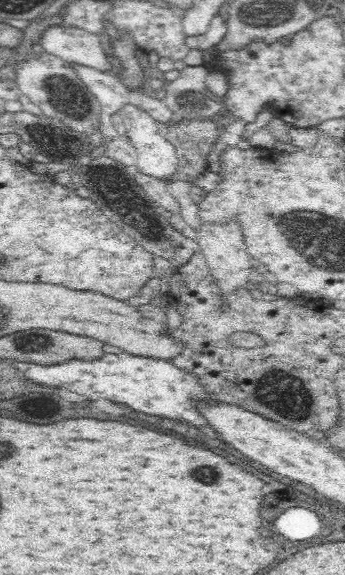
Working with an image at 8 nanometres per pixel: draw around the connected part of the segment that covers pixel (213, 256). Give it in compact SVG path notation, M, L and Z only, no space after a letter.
M230 222L219 225L219 223L204 223L194 238L199 243L199 251L204 262L214 279L214 284L221 289L221 293L235 293L239 287L244 287L249 280L249 273L255 268L250 261L245 248L245 239L240 230L239 223Z

